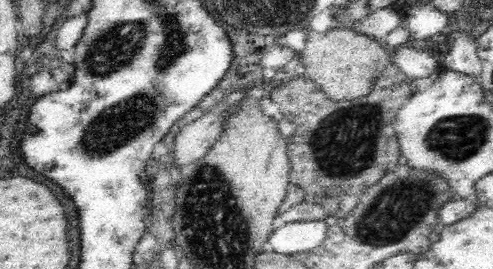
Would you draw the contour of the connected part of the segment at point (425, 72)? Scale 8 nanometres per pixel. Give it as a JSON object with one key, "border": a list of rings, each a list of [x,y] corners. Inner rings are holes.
{"border":[[[401,45],[394,50],[393,63],[401,68],[401,71],[407,72],[413,79],[424,78],[431,75],[440,67],[433,49],[416,49],[407,45]]]}

